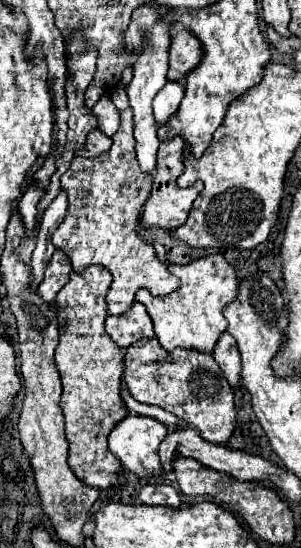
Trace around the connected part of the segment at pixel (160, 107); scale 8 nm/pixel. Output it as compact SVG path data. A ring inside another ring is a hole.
M181 81L165 83L165 87L153 99L153 113L155 113L157 123L165 123L177 111L183 95L185 95L185 87Z

